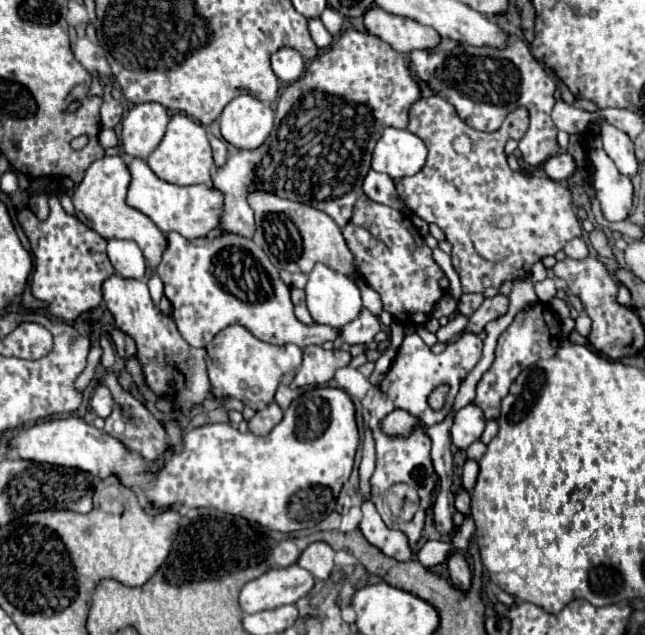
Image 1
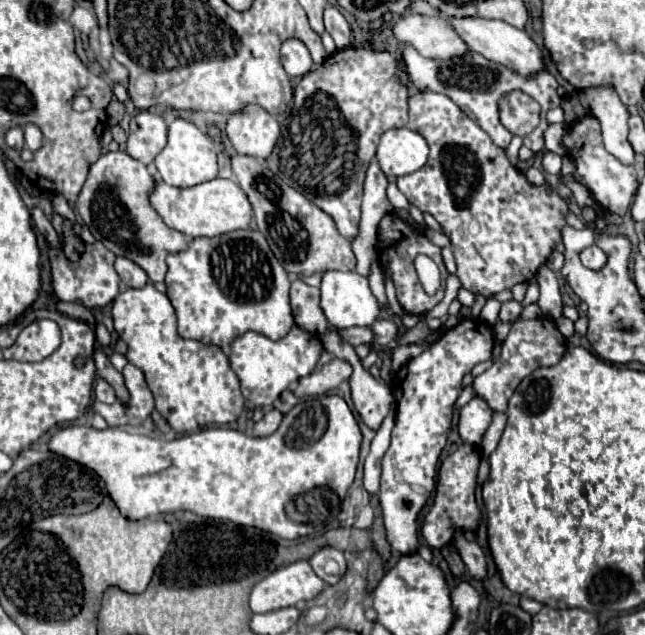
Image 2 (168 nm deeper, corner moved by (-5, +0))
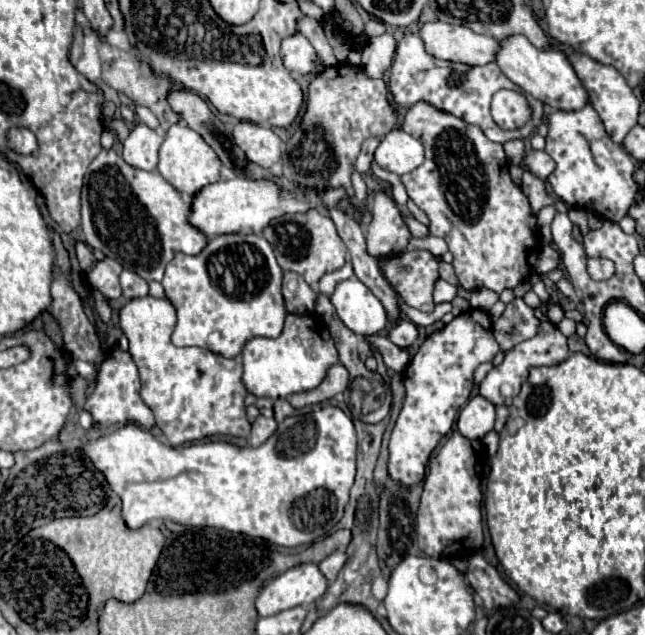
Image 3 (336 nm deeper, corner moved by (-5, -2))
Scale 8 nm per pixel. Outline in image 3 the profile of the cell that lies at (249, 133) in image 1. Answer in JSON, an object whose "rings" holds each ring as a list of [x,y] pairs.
{"rings":[[[240,122],[234,128],[234,142],[244,150],[250,162],[270,168],[282,156],[282,140],[274,134],[270,126],[260,126],[254,122]]]}

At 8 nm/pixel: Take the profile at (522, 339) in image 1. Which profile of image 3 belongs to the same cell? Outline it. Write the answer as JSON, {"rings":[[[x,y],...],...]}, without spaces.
{"rings":[[[544,320],[538,334],[526,342],[520,342],[510,352],[506,352],[502,364],[494,366],[486,378],[480,384],[480,394],[490,400],[494,406],[510,406],[514,396],[520,392],[522,384],[528,378],[528,372],[532,366],[556,366],[568,358],[568,338],[552,324],[550,320]]]}

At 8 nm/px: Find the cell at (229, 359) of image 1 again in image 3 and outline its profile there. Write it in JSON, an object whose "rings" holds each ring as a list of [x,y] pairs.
{"rings":[[[288,314],[278,338],[252,338],[242,350],[246,390],[258,398],[286,398],[290,394],[312,390],[322,382],[326,370],[338,364],[338,350],[328,326],[318,314]]]}

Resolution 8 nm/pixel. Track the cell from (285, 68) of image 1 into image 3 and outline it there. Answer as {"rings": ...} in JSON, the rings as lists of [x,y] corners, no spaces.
{"rings":[[[294,34],[282,40],[282,60],[290,72],[310,74],[316,62],[316,50],[302,34]]]}

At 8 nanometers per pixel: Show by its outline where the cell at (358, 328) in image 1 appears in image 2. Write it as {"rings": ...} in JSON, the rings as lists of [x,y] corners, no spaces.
{"rings":[[[376,320],[370,330],[374,332],[374,344],[378,346],[390,346],[394,340],[396,340],[396,334],[398,334],[398,326],[390,320]]]}

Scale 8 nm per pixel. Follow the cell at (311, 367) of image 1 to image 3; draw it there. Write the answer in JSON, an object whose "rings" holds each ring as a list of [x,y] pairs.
{"rings":[[[334,364],[318,388],[300,392],[300,394],[292,394],[288,402],[292,404],[292,408],[304,408],[304,406],[326,402],[334,398],[338,392],[344,392],[346,388],[348,388],[348,370],[342,364]]]}

